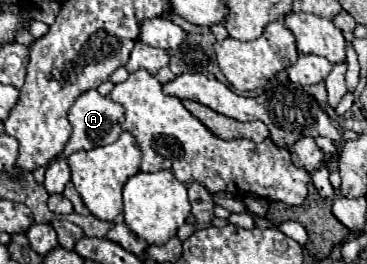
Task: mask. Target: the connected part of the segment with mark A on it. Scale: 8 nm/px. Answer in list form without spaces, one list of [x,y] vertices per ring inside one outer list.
[[[88,90],[76,98],[68,112],[68,122],[72,124],[72,136],[64,148],[64,156],[70,156],[78,150],[92,150],[98,146],[106,146],[118,140],[122,128],[120,124],[124,122],[124,110],[120,104],[112,102],[108,96],[100,96],[96,90]]]

